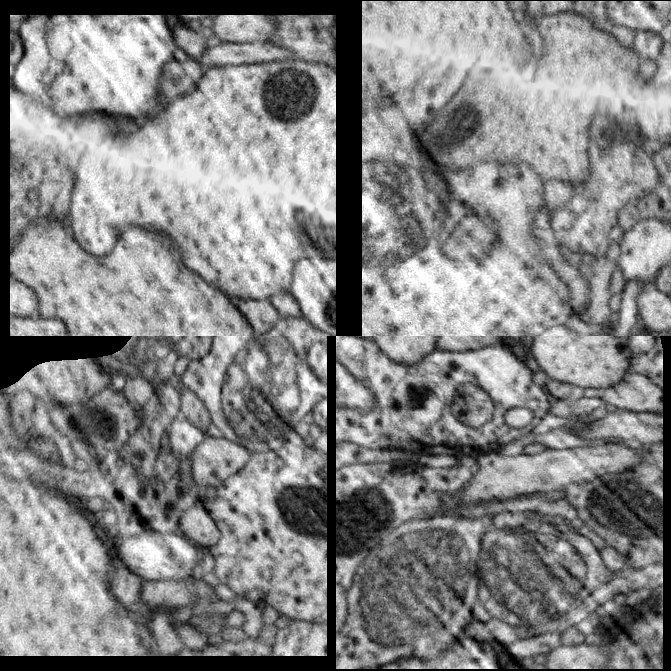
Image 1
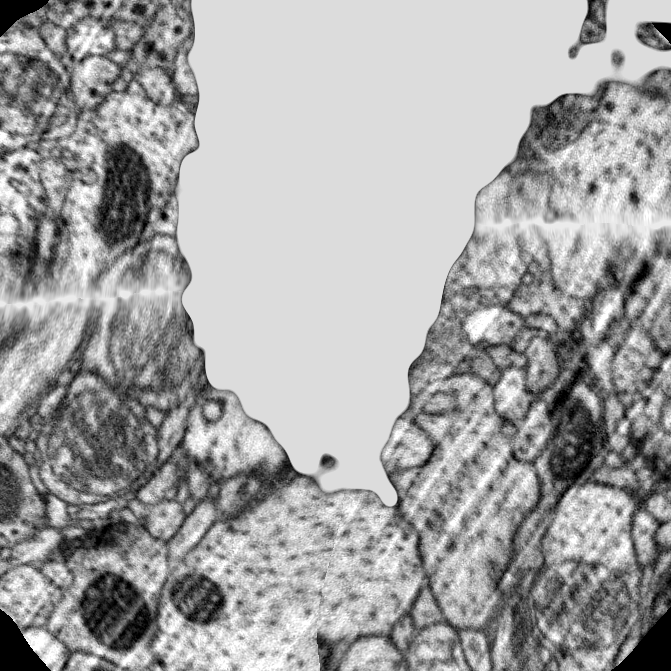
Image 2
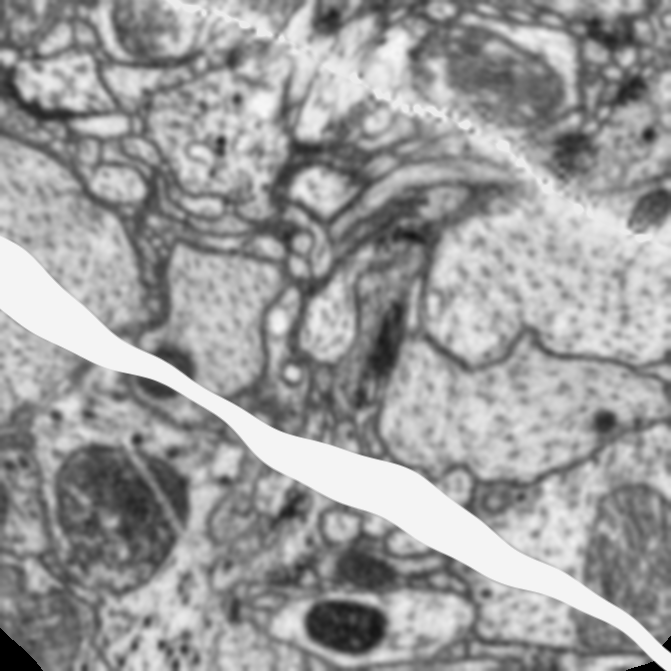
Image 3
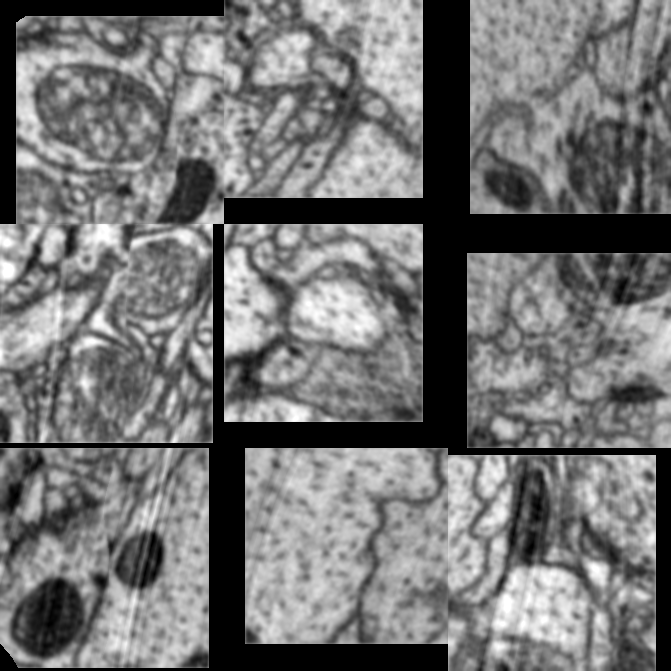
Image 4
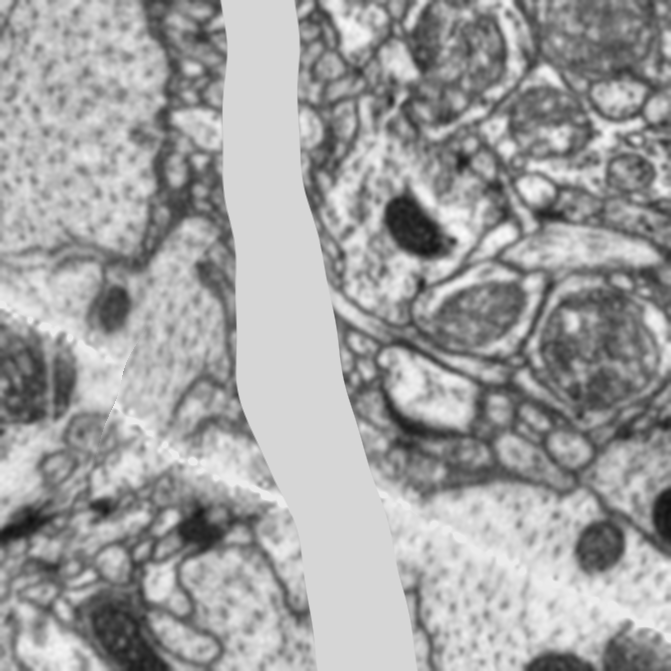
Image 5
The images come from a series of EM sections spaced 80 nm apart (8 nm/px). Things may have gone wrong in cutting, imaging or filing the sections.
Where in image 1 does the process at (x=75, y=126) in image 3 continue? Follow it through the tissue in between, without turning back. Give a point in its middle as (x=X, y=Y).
(x=294, y=521)

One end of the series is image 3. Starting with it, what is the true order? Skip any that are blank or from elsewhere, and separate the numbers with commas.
3, 5, 4, 2, 1

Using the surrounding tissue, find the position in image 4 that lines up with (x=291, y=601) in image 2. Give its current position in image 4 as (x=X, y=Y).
(x=254, y=542)

